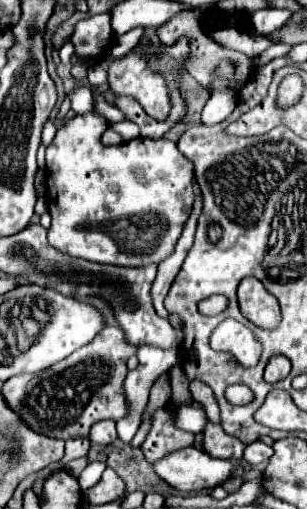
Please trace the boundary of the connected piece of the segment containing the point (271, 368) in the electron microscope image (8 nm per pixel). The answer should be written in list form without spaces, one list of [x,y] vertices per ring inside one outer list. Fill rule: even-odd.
[[[275,354],[275,356],[269,358],[269,362],[265,366],[265,380],[269,384],[275,384],[275,382],[283,380],[289,372],[291,372],[291,362],[285,356]]]

